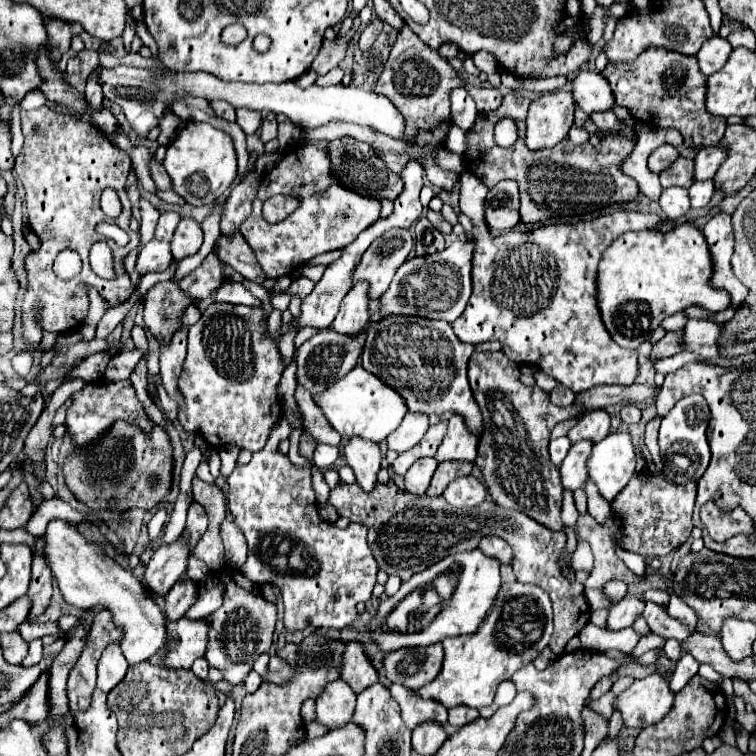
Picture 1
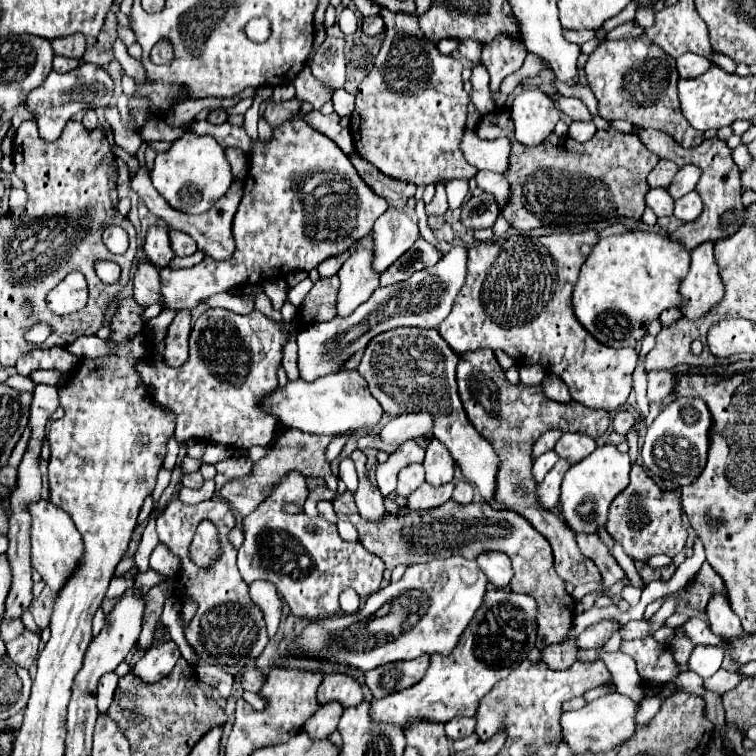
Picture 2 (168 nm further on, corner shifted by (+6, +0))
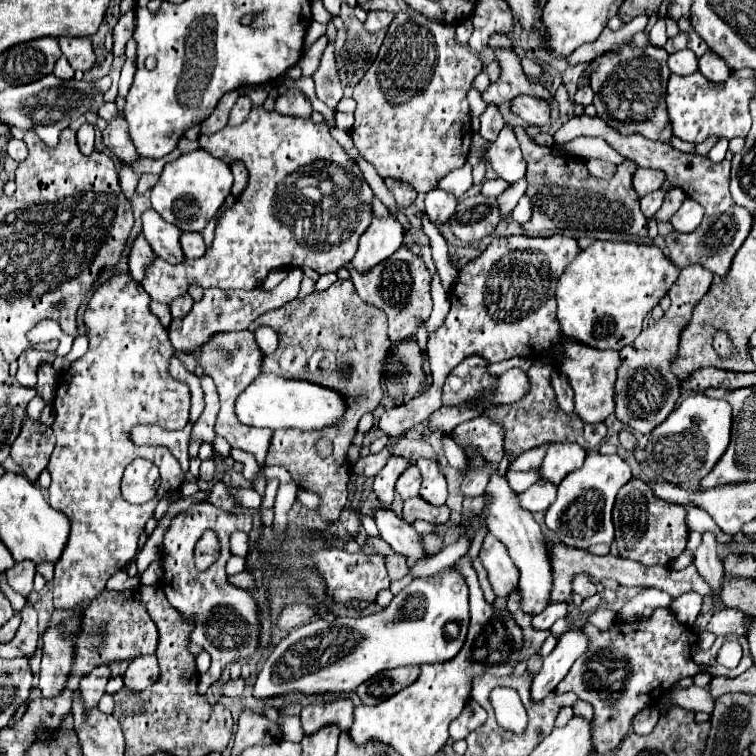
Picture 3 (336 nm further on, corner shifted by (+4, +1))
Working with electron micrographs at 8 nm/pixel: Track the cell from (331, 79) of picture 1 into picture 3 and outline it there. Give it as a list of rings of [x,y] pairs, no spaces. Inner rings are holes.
[[[334,127],[330,129],[330,133],[332,137],[342,146],[342,148],[344,148],[345,152],[350,156],[352,160],[361,158],[348,132]]]

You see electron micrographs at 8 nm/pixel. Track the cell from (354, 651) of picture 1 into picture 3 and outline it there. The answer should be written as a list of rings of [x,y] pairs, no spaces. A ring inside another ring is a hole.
[[[338,698],[334,702],[308,704],[300,714],[304,734],[310,734],[326,724],[336,724],[340,730],[348,730],[354,722],[354,702],[350,698]]]

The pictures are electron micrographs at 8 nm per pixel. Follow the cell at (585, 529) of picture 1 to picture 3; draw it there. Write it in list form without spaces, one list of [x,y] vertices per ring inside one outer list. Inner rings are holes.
[[[558,603],[549,605],[543,612],[536,614],[536,628],[546,630],[550,628],[560,618],[565,618],[567,615],[567,604]]]

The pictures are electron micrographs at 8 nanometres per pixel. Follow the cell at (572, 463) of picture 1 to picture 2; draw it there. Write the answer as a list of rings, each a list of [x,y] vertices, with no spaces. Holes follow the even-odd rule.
[[[560,459],[548,471],[548,475],[544,477],[544,481],[536,485],[536,499],[538,499],[538,503],[544,509],[548,509],[548,511],[554,511],[556,509],[556,503],[558,503],[558,497],[560,497],[560,483],[562,483],[562,477],[568,471],[568,467],[570,467],[568,461]]]

